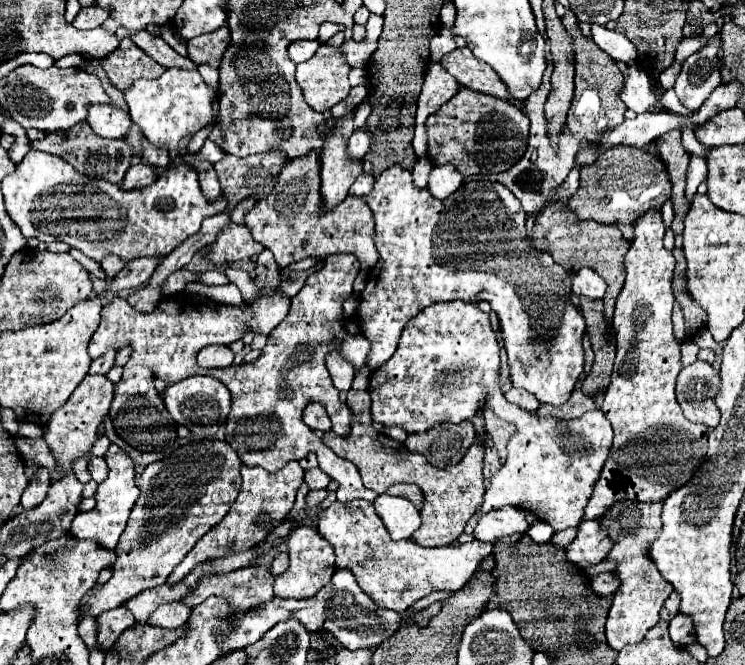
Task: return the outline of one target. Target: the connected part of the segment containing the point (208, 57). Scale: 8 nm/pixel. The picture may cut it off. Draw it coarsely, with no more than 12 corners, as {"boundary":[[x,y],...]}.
{"boundary":[[229,26],[191,38],[189,58],[217,68],[229,42]]}

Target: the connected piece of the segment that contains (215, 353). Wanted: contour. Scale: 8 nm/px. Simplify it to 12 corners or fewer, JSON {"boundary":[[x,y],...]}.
{"boundary":[[207,346],[197,356],[203,368],[233,364],[229,346]]}

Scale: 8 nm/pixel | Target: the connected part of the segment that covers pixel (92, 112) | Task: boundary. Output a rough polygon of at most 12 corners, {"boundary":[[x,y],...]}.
{"boundary":[[115,104],[89,108],[87,124],[103,138],[125,138],[133,120]]}

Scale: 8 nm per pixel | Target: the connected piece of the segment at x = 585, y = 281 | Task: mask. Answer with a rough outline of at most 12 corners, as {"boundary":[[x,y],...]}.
{"boundary":[[593,270],[573,274],[573,294],[603,298],[607,284]]}

